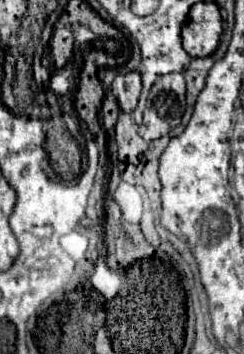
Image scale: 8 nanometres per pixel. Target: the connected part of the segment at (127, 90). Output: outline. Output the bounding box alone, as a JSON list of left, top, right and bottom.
[112,71,142,111]

